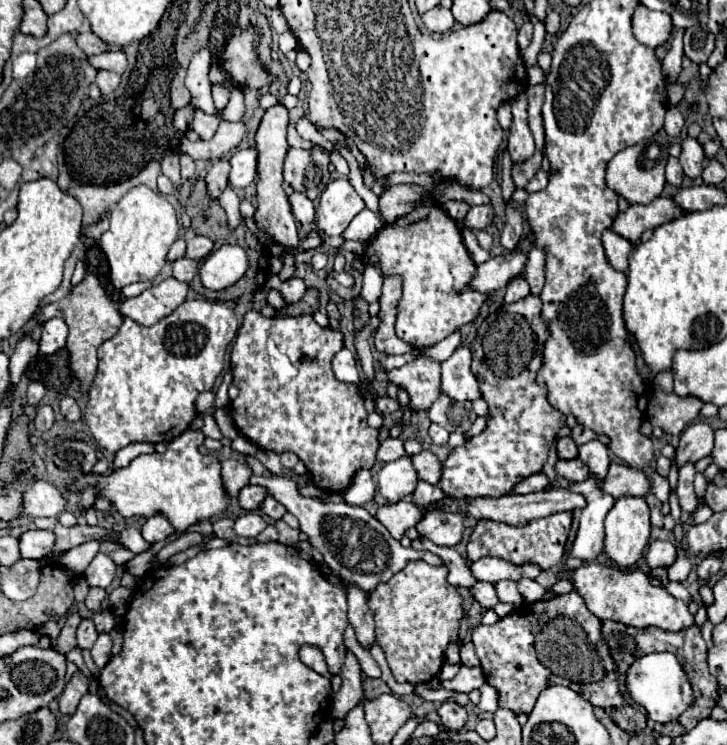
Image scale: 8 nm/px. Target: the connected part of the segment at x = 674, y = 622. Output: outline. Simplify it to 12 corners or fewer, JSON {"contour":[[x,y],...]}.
{"contour":[[590,560],[570,572],[600,620],[670,632],[688,606],[640,568]]}

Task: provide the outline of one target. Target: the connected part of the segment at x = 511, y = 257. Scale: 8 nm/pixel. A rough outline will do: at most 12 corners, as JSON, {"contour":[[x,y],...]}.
{"contour":[[528,236],[518,250],[476,266],[468,288],[490,294],[524,268],[532,248]]}

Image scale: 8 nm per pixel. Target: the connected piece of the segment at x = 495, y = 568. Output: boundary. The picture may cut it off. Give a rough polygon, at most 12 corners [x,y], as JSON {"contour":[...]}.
{"contour":[[484,556],[472,562],[472,576],[490,584],[534,580],[538,564],[508,564]]}

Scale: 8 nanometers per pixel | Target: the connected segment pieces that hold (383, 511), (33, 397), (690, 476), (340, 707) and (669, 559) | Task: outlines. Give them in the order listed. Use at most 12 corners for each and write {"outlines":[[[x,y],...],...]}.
{"outlines":[[[400,500],[380,506],[376,520],[394,540],[416,526],[422,508]],[[30,382],[28,402],[38,406],[46,394],[42,382]],[[694,462],[680,468],[680,506],[690,514],[700,506],[694,492]],[[348,650],[332,718],[344,718],[362,698],[362,668]],[[650,542],[646,562],[652,570],[676,562],[676,546]]]}

